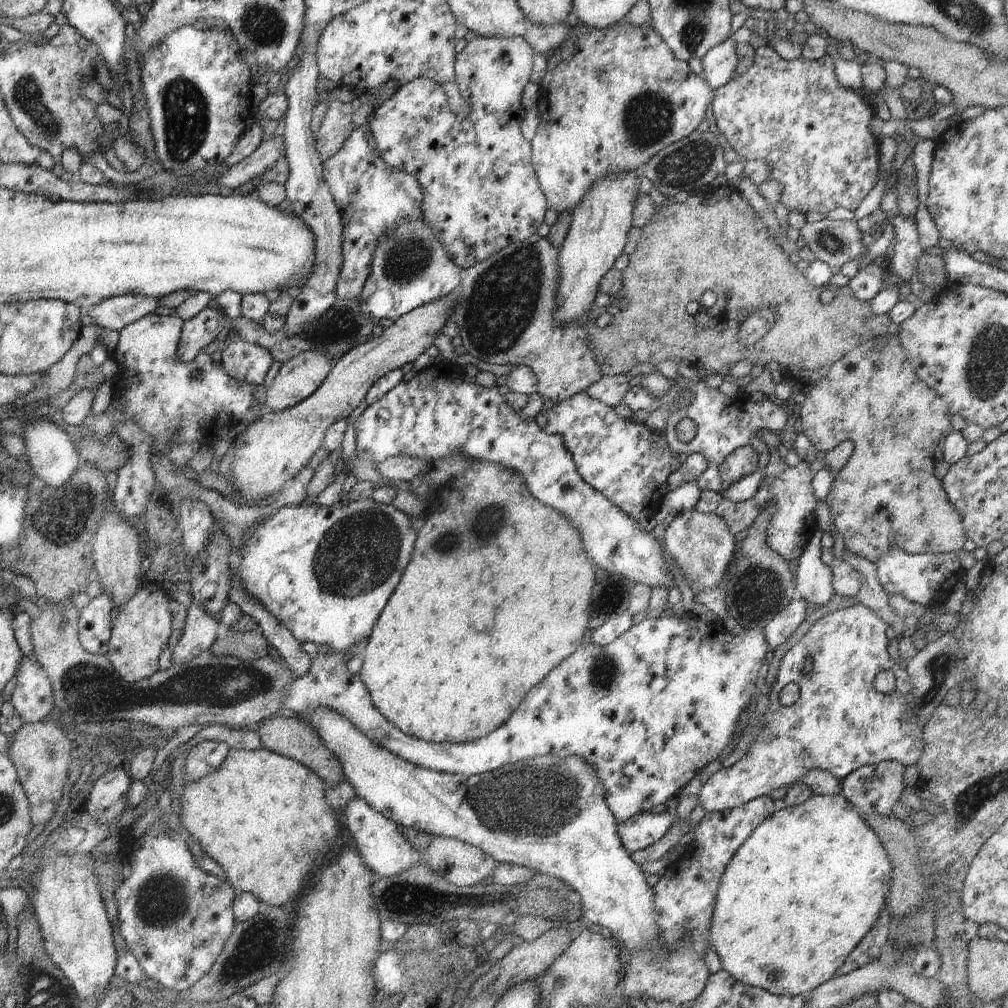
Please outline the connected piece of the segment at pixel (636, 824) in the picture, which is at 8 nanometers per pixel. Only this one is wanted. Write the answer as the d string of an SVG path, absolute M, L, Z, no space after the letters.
M665 811L661 814L642 812L628 818L626 822L617 824L618 836L624 849L628 853L645 850L656 844L664 834L672 828L675 816Z

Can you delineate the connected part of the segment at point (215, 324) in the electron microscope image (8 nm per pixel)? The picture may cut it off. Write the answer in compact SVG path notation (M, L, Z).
M208 305L192 318L183 322L181 329L181 340L176 350L176 360L180 362L191 362L198 354L214 342L228 330L226 316L216 308L215 305Z

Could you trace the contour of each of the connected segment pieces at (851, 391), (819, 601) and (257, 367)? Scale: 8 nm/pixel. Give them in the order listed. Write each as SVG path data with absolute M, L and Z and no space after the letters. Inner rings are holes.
M898 335L878 336L878 338L856 346L854 350L850 350L848 354L844 354L840 360L834 362L834 364L830 366L826 377L820 377L817 382L814 383L814 388L805 394L806 400L802 402L800 418L798 420L799 429L803 431L804 436L808 437L808 440L814 445L817 452L829 452L836 448L838 444L842 444L842 442L845 441L854 444L854 454L850 456L850 460L846 462L842 470L833 474L830 493L824 502L830 507L832 520L834 520L838 532L842 534L845 550L848 550L850 554L862 556L862 558L866 558L866 560L874 564L878 562L884 554L888 554L888 550L892 550L892 546L898 546L900 550L904 550L904 552L910 554L958 553L967 541L962 518L958 516L958 512L954 510L952 504L948 501L941 481L937 480L934 475L936 468L934 464L934 462L936 462L936 460L934 460L935 448L940 443L942 434L947 434L948 436L954 431L951 425L953 415L950 413L950 410L948 410L948 404L944 402L944 398L941 398L940 394L936 394L928 384L924 384L924 382L916 376L914 366L910 364L910 358L908 358L908 356L908 350L900 344ZM881 340L884 341L885 345L877 349L877 347L879 347L878 342Z
M817 531L800 556L800 564L795 580L797 596L810 604L810 607L829 603L835 596L832 588L831 566L821 560L821 538L823 532Z
M242 340L225 344L220 360L228 376L254 386L265 384L264 379L274 362L266 348Z

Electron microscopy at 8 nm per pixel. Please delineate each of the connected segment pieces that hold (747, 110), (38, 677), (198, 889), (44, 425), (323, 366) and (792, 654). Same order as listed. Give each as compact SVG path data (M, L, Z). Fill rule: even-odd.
M768 45L760 46L755 50L754 61L750 64L750 68L744 74L734 74L728 84L718 88L713 92L712 112L714 112L714 120L718 130L728 139L728 143L732 147L732 156L735 158L744 157L746 160L764 159L770 166L768 174L769 180L776 180L782 186L782 194L780 194L780 202L788 210L798 212L800 214L808 213L828 213L836 208L846 208L852 212L861 206L862 200L868 196L875 188L878 182L879 174L879 150L878 143L880 136L874 136L869 128L873 117L876 114L876 107L865 96L861 96L855 90L848 90L844 86L840 86L835 76L835 65L830 54L824 55L819 60L807 60L802 57L796 60L783 60Z
M23 656L20 662L22 662L22 666L20 666L20 670L15 674L18 682L16 688L14 688L14 692L12 692L10 704L12 704L15 712L18 712L18 716L22 718L24 723L32 724L42 722L42 719L46 717L55 706L54 692L52 692L50 680L34 659Z
M173 822L164 823L165 832L156 832L151 827L140 829L138 835L131 828L123 831L121 849L114 859L122 866L114 898L118 904L120 933L143 974L152 987L162 988L168 995L180 998L204 974L210 972L226 940L234 932L237 921L233 914L233 903L237 892L227 880L220 880L200 870L192 851L193 843L187 833Z
M28 416L24 420L24 434L23 438L26 442L26 455L30 458L30 464L32 464L32 470L34 470L35 476L45 483L45 486L50 488L60 488L64 484L68 484L72 480L72 477L83 463L79 458L77 448L69 436L58 428L56 424L44 420L44 418L32 419Z
M324 352L300 353L280 368L266 392L266 406L274 412L296 406L320 388L331 369L331 362Z
M860 603L828 612L810 626L800 642L790 648L781 660L776 682L770 692L770 706L763 710L761 716L757 739L750 739L750 750L734 766L723 767L710 776L700 790L698 806L706 813L734 809L756 798L768 796L772 790L794 785L802 776L806 776L808 770L813 769L826 771L836 779L844 779L862 766L884 761L900 762L904 767L915 766L924 749L923 728L918 726L908 704L908 694L912 690L908 672L895 664L887 652L887 627L880 616ZM808 658L812 660L812 672L804 674L804 660ZM788 684L798 686L798 700L784 706L780 704L780 694Z

